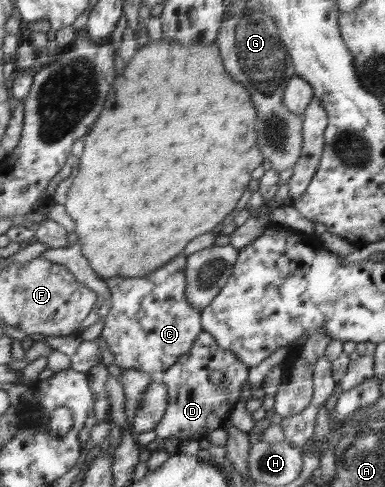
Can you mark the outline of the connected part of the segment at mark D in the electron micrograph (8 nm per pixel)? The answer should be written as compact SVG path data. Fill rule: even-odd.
M202 331L187 354L182 355L172 367L159 376L167 389L168 406L154 432L162 439L174 436L182 442L196 440L204 443L205 437L211 432L222 429L226 417L230 416L234 405L241 398L242 386L248 382L249 367L236 353L222 348L212 333ZM211 370L224 373L224 384L214 386L208 382Z

